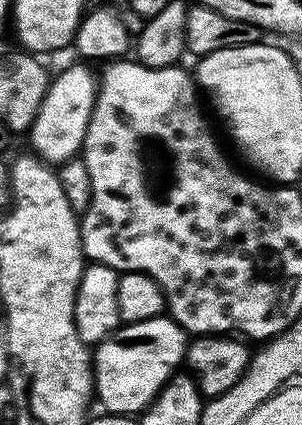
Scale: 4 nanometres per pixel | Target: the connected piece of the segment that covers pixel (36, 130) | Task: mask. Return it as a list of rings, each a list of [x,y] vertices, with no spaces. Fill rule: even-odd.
[[[72,66],[57,77],[55,75],[49,83],[42,106],[30,129],[33,148],[31,151],[52,166],[70,159],[75,152],[77,155],[84,143],[84,135],[88,132],[97,95],[97,77],[95,75],[93,77],[91,72],[82,66]]]

